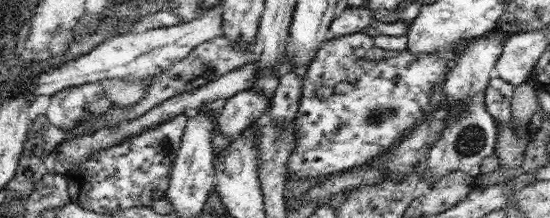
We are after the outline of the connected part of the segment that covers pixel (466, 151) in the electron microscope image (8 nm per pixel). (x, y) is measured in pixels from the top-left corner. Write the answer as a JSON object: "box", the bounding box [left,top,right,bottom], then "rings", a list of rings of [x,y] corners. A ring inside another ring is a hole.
{"box":[423,31,504,184],"rings":[[[489,31],[468,46],[464,54],[460,54],[456,66],[450,70],[444,80],[446,101],[452,107],[452,118],[442,130],[437,144],[427,152],[427,163],[423,172],[424,182],[435,184],[448,172],[461,170],[473,177],[480,174],[480,162],[494,154],[498,130],[494,117],[485,107],[485,90],[494,73],[495,64],[503,51],[504,42],[501,36]],[[458,115],[458,118],[453,118]]]}

